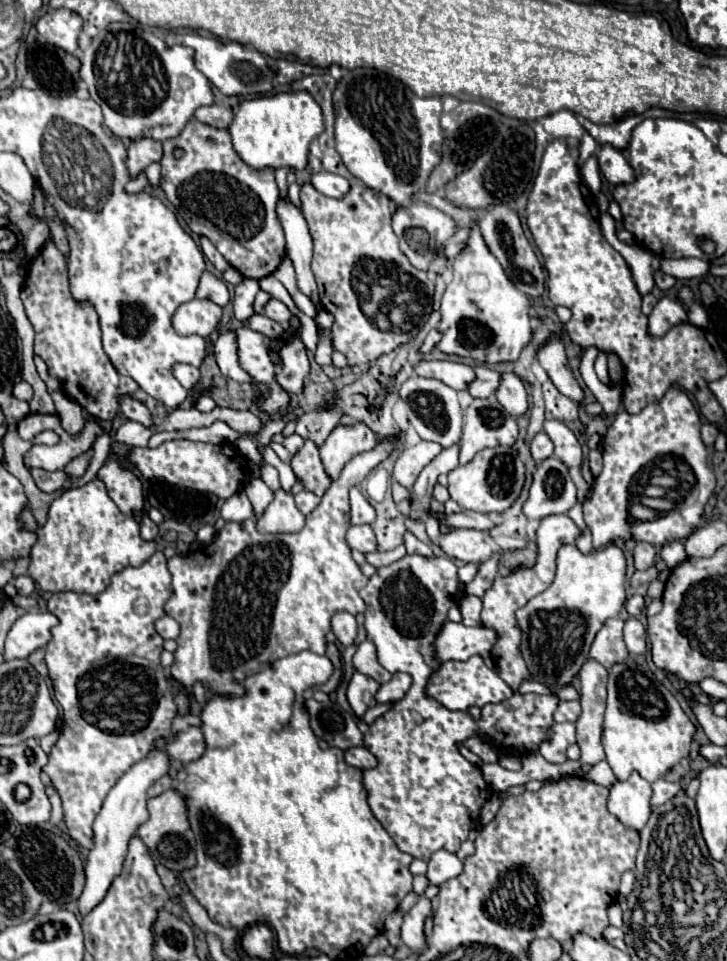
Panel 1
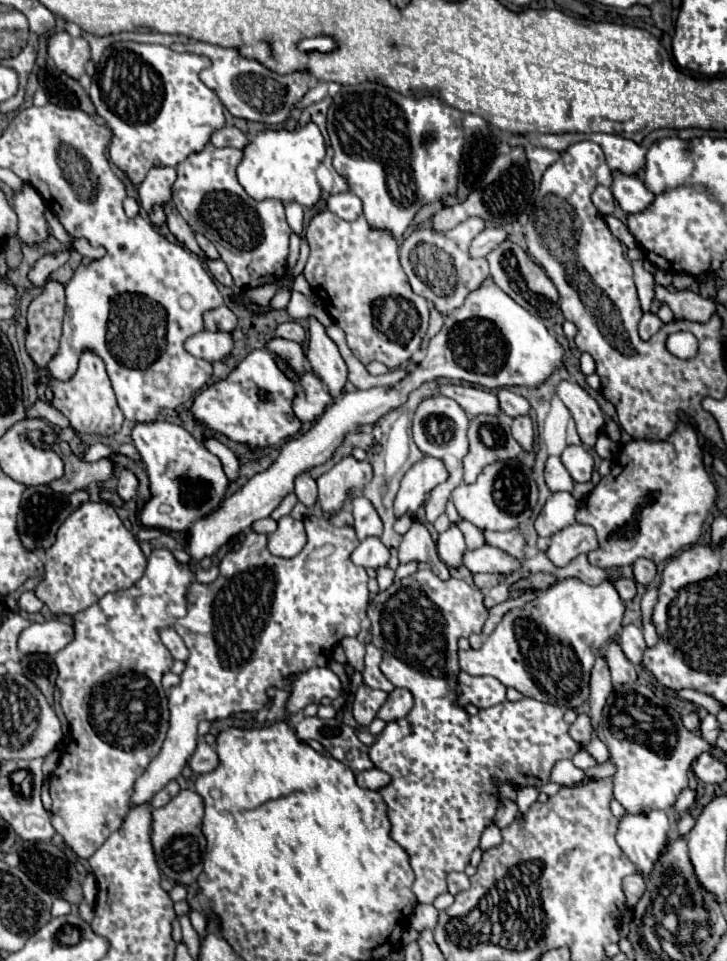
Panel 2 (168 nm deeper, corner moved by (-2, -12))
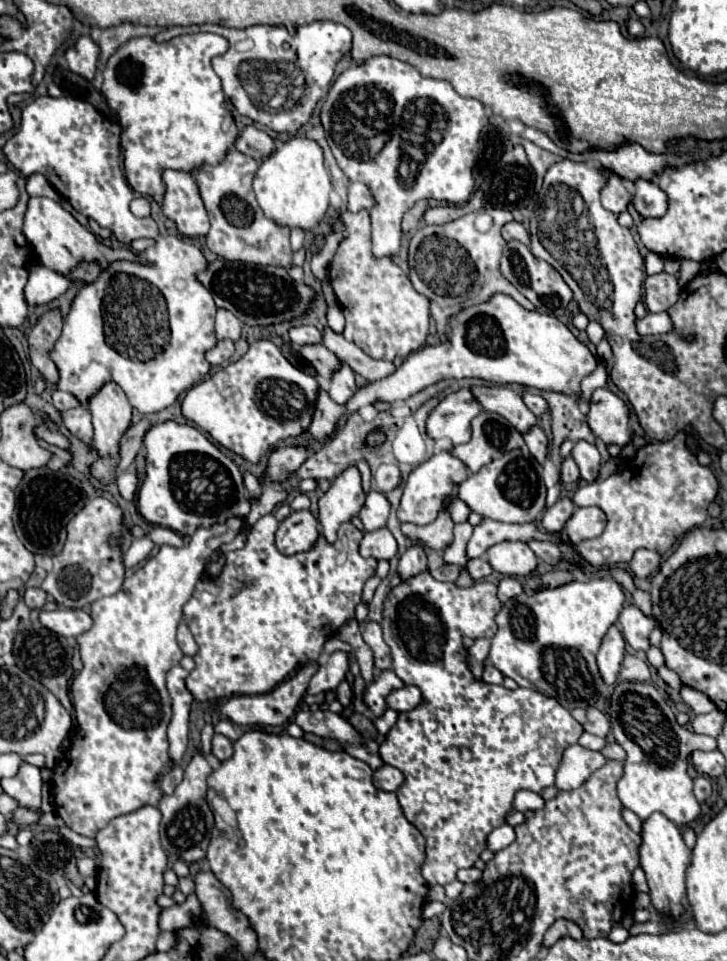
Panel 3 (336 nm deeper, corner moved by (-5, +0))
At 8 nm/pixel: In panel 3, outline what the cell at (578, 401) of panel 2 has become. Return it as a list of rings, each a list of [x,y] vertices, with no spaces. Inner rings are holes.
[[[597,388],[589,400],[587,424],[605,444],[625,446],[631,440],[629,408],[607,388]]]

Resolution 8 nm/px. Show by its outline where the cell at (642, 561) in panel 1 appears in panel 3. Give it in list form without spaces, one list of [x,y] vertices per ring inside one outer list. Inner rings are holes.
[[[637,550],[633,560],[629,562],[631,566],[631,572],[637,576],[637,578],[649,578],[657,568],[659,568],[659,562],[661,562],[661,556],[653,550]]]

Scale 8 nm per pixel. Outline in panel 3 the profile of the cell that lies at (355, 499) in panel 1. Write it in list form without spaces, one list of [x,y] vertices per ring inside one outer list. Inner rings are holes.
[[[369,490],[367,500],[363,504],[363,508],[359,510],[359,518],[365,526],[365,530],[377,530],[383,528],[387,518],[389,518],[389,502],[381,492]]]

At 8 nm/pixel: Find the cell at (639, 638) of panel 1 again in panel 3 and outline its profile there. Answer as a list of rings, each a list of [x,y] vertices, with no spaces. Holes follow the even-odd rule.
[[[625,606],[619,616],[623,638],[631,644],[635,650],[647,650],[649,648],[649,634],[655,626],[653,618],[647,618],[639,608]]]

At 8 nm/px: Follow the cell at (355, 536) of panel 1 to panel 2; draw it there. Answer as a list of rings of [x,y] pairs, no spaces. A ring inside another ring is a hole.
[[[366,538],[352,552],[352,562],[364,568],[386,566],[388,558],[390,558],[390,550],[380,542],[380,538]]]

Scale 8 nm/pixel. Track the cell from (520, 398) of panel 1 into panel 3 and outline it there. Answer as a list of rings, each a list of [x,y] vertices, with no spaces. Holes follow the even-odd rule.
[[[531,426],[529,432],[523,434],[523,438],[525,438],[525,444],[527,444],[529,452],[531,452],[539,462],[543,462],[545,456],[547,456],[547,436],[543,434],[541,426]]]

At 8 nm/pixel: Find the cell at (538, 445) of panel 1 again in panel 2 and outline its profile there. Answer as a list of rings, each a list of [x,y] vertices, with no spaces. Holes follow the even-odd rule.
[[[550,456],[546,464],[546,484],[552,492],[570,492],[574,488],[574,480],[560,462],[560,458]]]

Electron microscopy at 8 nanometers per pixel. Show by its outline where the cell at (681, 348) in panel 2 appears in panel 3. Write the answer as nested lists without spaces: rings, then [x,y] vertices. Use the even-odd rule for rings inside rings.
[[[647,312],[641,320],[637,320],[639,334],[669,334],[673,332],[673,322],[667,312]]]

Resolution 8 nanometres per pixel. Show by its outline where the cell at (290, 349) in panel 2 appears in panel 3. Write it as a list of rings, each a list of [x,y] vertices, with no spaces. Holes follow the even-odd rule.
[[[317,344],[317,346],[301,346],[299,348],[299,354],[313,364],[313,368],[317,370],[317,374],[325,376],[325,378],[331,378],[331,374],[341,366],[339,358],[329,352],[323,344]]]

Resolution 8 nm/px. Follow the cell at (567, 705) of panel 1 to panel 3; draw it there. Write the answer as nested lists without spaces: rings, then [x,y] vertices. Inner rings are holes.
[[[587,708],[587,722],[583,724],[583,730],[589,732],[589,734],[605,738],[607,732],[609,732],[609,720],[607,720],[607,716],[601,710]]]

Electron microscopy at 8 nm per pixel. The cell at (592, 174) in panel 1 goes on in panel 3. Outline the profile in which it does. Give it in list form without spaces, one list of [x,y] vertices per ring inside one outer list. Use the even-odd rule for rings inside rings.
[[[611,174],[611,176],[607,178],[605,188],[601,190],[601,204],[603,204],[607,210],[619,214],[619,212],[625,212],[625,210],[627,210],[627,204],[629,204],[629,202],[631,202],[629,190],[623,186],[623,182],[621,182],[619,176]]]

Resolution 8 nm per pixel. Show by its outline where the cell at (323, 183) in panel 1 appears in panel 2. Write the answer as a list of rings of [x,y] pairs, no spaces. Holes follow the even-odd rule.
[[[352,192],[334,194],[328,198],[328,210],[334,212],[336,216],[340,216],[342,220],[352,222],[362,214],[362,200]]]

